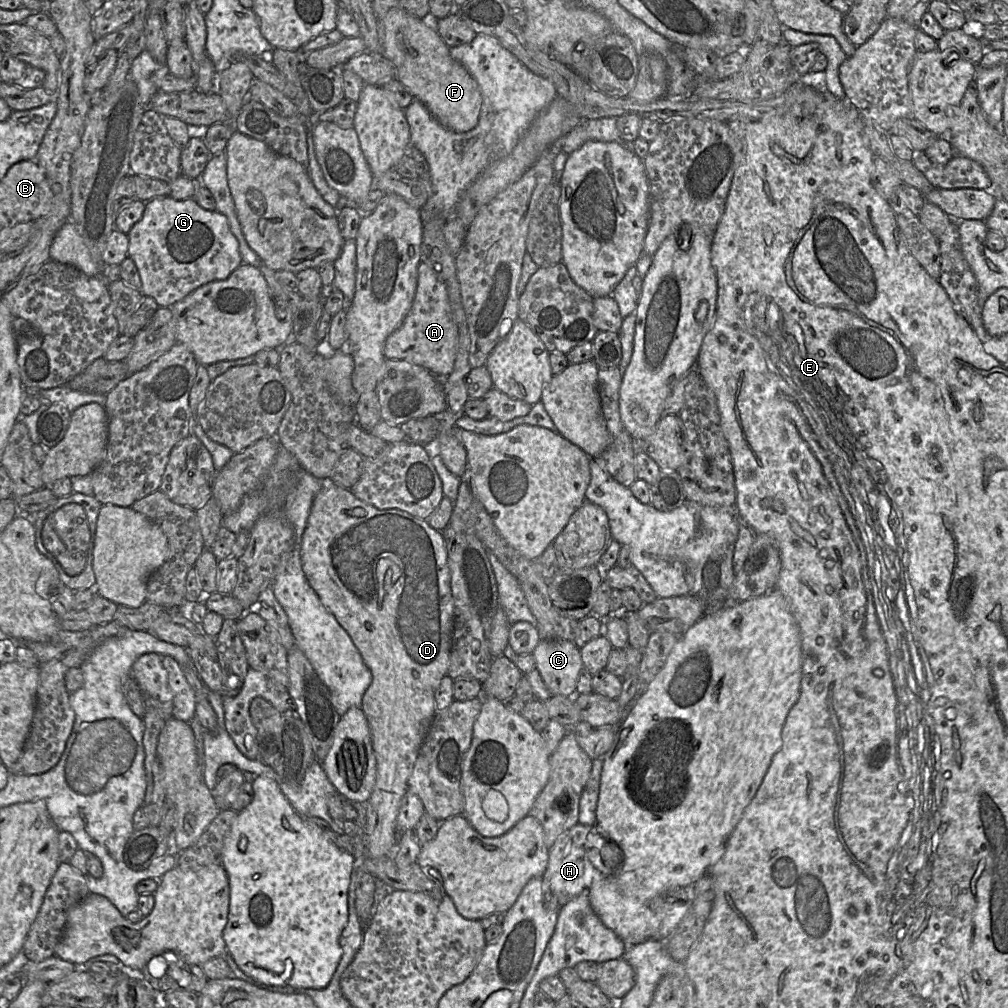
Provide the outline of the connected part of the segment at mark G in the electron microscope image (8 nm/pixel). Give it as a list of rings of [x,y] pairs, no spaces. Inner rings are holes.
[[[165,196],[145,202],[141,219],[132,226],[127,236],[128,258],[139,272],[141,292],[152,297],[160,308],[171,306],[206,283],[227,279],[242,264],[239,243],[230,230],[226,216],[216,210],[202,208],[194,199],[175,200]]]

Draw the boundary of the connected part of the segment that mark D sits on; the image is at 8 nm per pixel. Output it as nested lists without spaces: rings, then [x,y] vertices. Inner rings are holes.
[[[323,481],[322,487],[314,497],[311,505],[306,527],[302,535],[300,556],[302,570],[309,585],[319,597],[321,603],[348,633],[372,674],[372,682],[363,695],[361,707],[369,724],[372,749],[377,763],[374,789],[369,799],[362,803],[365,804],[366,808],[365,846],[367,847],[368,856],[373,858],[393,856],[397,846],[396,818],[399,806],[408,789],[408,779],[414,768],[420,747],[436,713],[435,692],[441,679],[447,675],[450,664],[452,634],[454,630],[454,599],[451,591],[451,575],[445,540],[442,532],[432,528],[426,520],[422,520],[400,509],[378,509],[358,499],[350,489],[343,488],[331,481]]]

